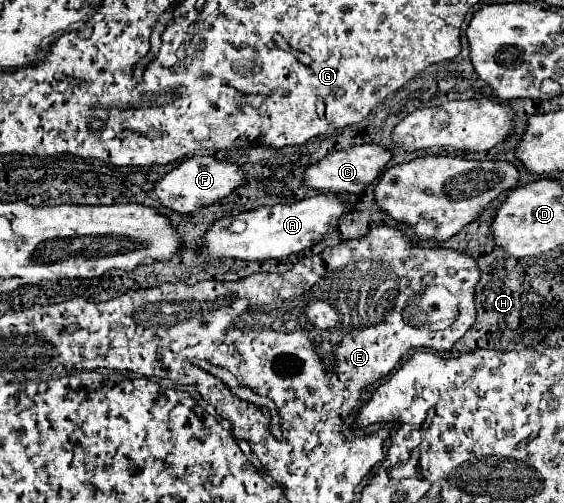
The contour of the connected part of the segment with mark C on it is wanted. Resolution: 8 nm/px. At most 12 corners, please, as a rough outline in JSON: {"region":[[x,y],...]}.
{"region":[[378,145],[330,153],[302,181],[322,193],[360,193],[392,153]]}

